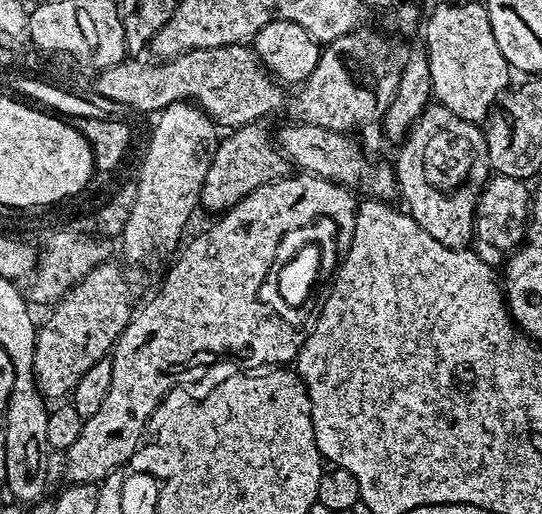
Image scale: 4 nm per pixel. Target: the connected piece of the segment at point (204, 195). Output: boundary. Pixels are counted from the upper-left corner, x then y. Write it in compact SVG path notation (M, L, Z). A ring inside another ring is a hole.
M266 124L242 125L237 130L228 132L227 138L220 140L215 146L209 163L209 171L205 175L203 190L199 196L202 208L207 208L214 215L234 207L245 195L249 195L257 187L268 185L270 181L278 181L284 176L285 158L277 148L276 142L267 134Z

